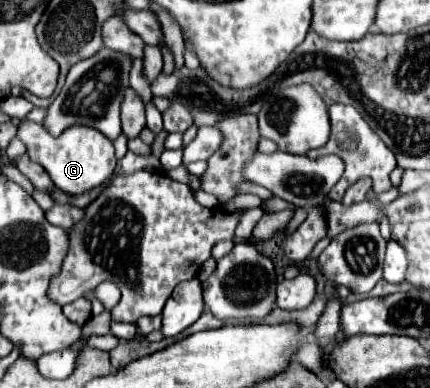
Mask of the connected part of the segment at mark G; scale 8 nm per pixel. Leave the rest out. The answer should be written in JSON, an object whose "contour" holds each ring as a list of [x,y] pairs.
{"contour":[[[20,120],[16,136],[26,144],[28,156],[34,162],[38,162],[50,174],[56,188],[60,188],[66,194],[82,194],[100,186],[110,178],[110,174],[116,168],[112,142],[104,138],[104,134],[100,134],[98,130],[92,130],[90,126],[70,126],[68,130],[64,130],[64,134],[52,136],[44,128],[44,124]]]}

